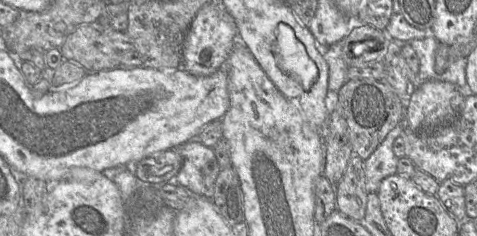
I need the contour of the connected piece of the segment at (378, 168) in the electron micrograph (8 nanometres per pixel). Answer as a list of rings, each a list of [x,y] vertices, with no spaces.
[[[405,117],[387,134],[375,151],[363,161],[368,193],[377,193],[382,180],[396,173],[399,158],[393,152],[393,143],[406,128],[408,127]]]

